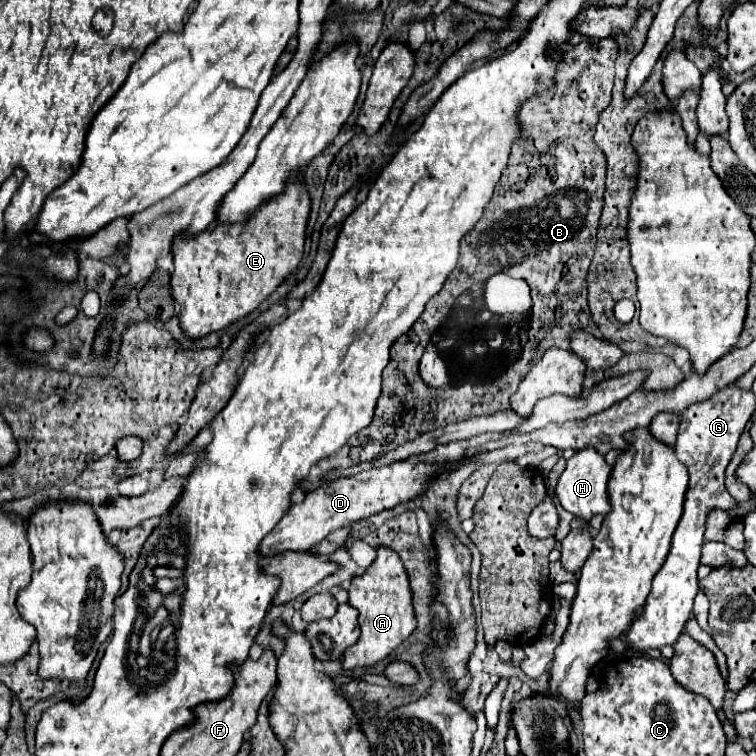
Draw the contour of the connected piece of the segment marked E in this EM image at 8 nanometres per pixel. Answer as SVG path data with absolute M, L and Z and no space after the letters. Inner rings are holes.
M294 175L286 189L272 197L268 203L264 203L248 221L248 225L210 225L206 231L186 237L180 235L176 237L172 245L172 255L174 255L174 273L170 281L172 289L172 299L178 305L180 313L180 329L186 337L192 341L198 341L210 333L218 333L238 319L244 319L250 315L262 301L270 297L272 291L276 291L282 281L298 267L302 253L304 253L304 235L306 235L306 221L310 213L310 197L308 191L302 185L296 185Z

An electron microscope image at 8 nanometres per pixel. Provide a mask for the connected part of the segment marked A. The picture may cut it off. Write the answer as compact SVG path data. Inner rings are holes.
M380 547L376 561L362 575L350 581L348 603L360 613L358 621L360 621L362 635L358 643L348 647L348 651L344 653L342 659L344 671L352 671L354 667L374 667L376 663L384 661L416 629L408 575L402 567L400 557L388 547Z

